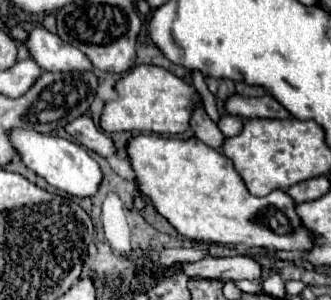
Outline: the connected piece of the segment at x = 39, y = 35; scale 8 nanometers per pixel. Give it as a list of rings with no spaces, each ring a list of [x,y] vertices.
[[[34,28],[26,40],[28,50],[36,64],[48,72],[82,72],[92,70],[92,62],[78,48],[62,42],[60,36],[48,32],[46,28]]]

